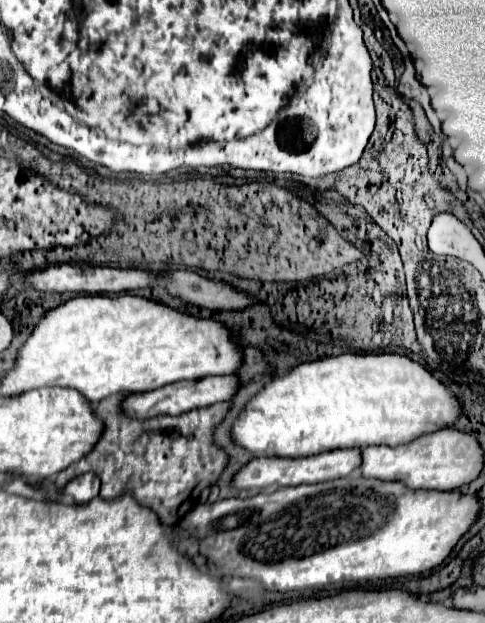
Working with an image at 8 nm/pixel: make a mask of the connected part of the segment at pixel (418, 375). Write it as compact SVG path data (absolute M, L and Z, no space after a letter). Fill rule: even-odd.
M342 354L342 356L330 356L324 360L300 364L296 368L292 368L288 374L270 380L256 396L252 396L252 400L236 416L236 420L232 422L232 428L230 428L230 438L236 446L240 446L240 448L244 448L256 456L304 458L304 456L312 456L312 454L320 454L320 452L328 452L328 450L338 450L338 448L362 448L362 446L370 446L370 444L398 446L402 442L410 442L412 438L418 438L420 434L428 434L428 432L452 426L456 418L458 418L458 400L422 364L410 360L408 356L400 356L400 354Z

